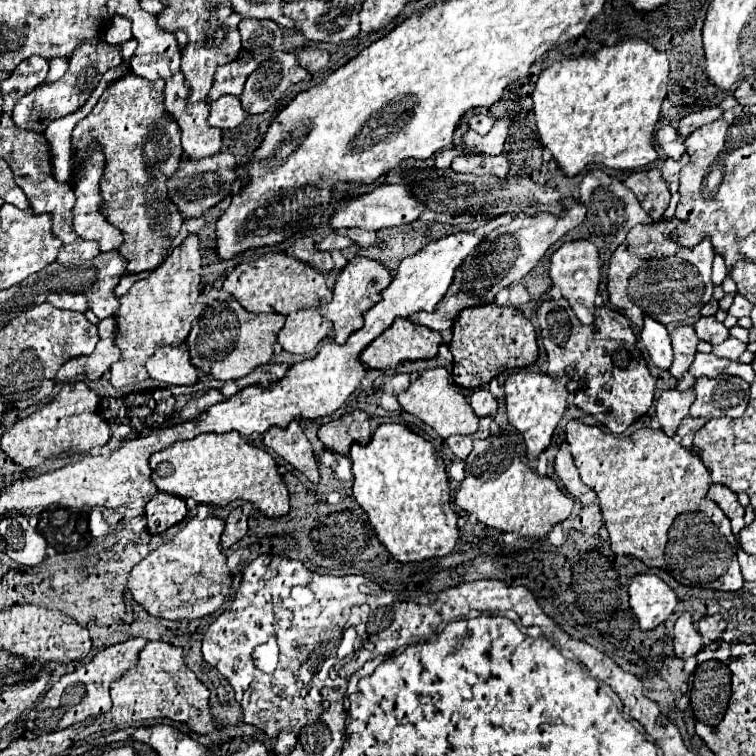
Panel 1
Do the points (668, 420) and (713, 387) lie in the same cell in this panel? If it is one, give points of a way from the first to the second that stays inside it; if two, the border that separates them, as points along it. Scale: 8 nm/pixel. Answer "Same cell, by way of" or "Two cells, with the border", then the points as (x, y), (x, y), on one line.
Two cells, with the border (690, 415), (691, 404), (695, 401), (695, 393), (693, 388)

